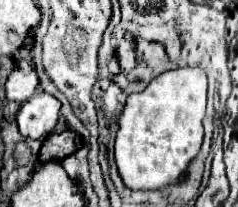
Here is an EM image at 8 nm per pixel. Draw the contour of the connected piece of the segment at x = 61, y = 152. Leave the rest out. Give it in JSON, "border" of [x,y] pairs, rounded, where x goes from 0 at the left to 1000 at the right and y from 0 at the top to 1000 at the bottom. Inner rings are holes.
{"border":[[[294,623],[261,633],[261,643],[210,643],[168,720],[168,778],[202,787],[202,778],[261,778],[269,758],[303,749],[328,729],[328,652]]]}

